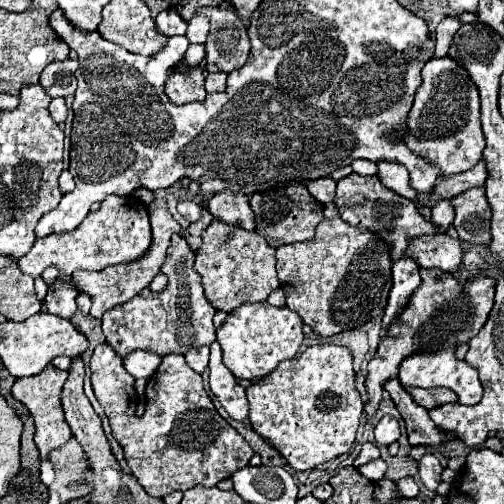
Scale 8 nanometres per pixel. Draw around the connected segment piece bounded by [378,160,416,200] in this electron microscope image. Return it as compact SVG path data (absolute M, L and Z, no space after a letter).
M380 160L378 162L378 178L382 180L382 184L386 188L398 192L400 196L410 198L410 200L416 198L416 192L410 188L410 182L408 182L408 170L402 164Z

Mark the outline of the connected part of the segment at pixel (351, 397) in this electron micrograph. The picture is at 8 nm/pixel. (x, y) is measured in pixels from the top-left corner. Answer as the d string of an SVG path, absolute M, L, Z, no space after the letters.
M334 344L308 346L300 356L280 362L278 368L270 372L266 378L262 378L258 384L250 384L246 388L246 396L250 402L248 418L252 422L252 428L260 436L268 438L294 470L310 470L322 462L328 462L348 452L354 444L360 414L364 408L364 402L354 386L352 352L346 346Z

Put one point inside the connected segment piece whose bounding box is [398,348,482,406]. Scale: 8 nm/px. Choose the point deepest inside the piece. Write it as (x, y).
(441, 369)

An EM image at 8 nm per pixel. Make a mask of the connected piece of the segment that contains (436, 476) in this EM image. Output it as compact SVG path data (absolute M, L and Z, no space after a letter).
M426 454L424 458L418 460L418 470L420 470L420 480L425 487L430 490L436 490L442 474L442 464L434 454Z

